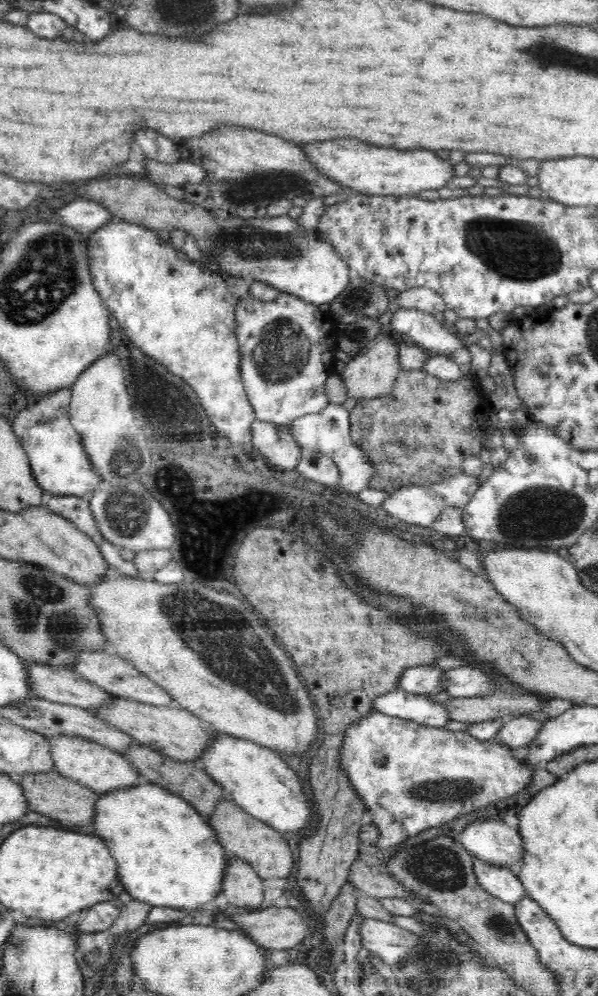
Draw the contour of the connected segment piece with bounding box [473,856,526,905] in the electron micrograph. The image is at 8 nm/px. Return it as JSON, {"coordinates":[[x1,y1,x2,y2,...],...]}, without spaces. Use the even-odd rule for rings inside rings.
{"coordinates":[[474,856,473,869,480,887,491,896,513,905,526,896,526,890,514,869,482,862]]}

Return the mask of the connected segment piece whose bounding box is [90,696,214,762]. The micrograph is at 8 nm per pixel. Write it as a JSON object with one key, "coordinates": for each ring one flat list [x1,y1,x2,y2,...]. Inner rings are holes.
{"coordinates":[[114,696,107,705,90,711,102,722,129,734,137,745,145,745,179,762,201,760,214,736,201,719,182,708,147,705,140,701]]}

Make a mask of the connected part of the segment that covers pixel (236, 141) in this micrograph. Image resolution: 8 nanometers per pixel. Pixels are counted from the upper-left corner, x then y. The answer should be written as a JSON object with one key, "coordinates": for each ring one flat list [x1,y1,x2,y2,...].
{"coordinates":[[222,126,222,128,210,130,202,138,182,140,178,152,180,152,182,161,191,160,206,169,201,183,186,183,180,186,184,190,185,200,194,206,206,209,219,220,225,220,230,216,245,219,266,217,268,206,280,199,292,201,293,198,305,198,309,201,317,196,324,197,344,192,350,197,355,193,345,186,336,184,331,178,322,176,298,146,278,136,264,134,260,130,248,130,242,126]]}

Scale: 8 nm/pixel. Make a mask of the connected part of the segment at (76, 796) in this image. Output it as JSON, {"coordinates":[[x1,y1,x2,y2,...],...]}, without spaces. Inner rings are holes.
{"coordinates":[[56,770,46,774,24,774,17,780,23,789,29,810,38,812,42,816,64,820,64,822,74,822,74,824,90,822,90,826,92,825,96,814,95,806,101,796,90,788,60,775]]}

